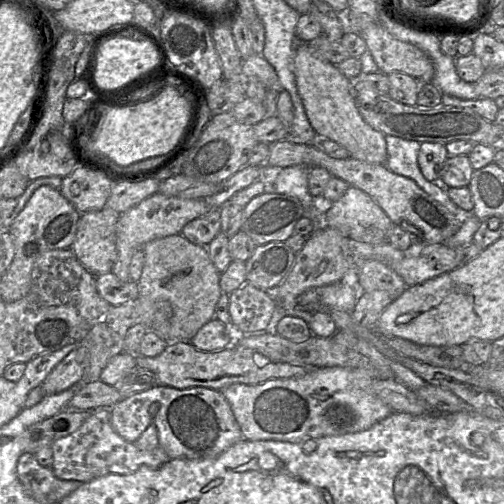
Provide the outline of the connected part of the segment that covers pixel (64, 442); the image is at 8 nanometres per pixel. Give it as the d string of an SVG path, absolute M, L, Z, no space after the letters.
M109 409L92 410L81 426L73 433L55 440L51 444L55 476L61 480L75 480L81 483L109 473L130 474L142 468L158 468L171 460L161 446L152 450L140 450L133 442L126 441L112 427Z

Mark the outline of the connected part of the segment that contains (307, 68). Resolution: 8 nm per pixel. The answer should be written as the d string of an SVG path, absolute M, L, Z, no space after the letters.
M298 39L294 75L305 113L318 136L340 144L347 149L352 158L385 165L385 135L372 128L359 113L353 97L353 80L347 78L336 65L321 58L308 43L302 43Z

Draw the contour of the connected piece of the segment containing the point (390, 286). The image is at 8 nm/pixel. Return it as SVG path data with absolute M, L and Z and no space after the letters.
M366 260L358 270L358 281L363 290L384 290L394 299L407 288L404 280L391 268L377 260Z

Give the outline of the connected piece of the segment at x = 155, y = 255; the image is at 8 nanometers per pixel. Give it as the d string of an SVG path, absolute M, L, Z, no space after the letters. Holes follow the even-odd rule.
M182 234L170 235L146 242L142 249L145 254L141 276L138 281L136 299L137 323L142 323L147 331L152 331L168 344L191 341L198 330L215 317L216 306L221 297L220 272L211 261L206 246L194 244ZM168 300L173 312L171 317L164 316L156 309L156 302Z

